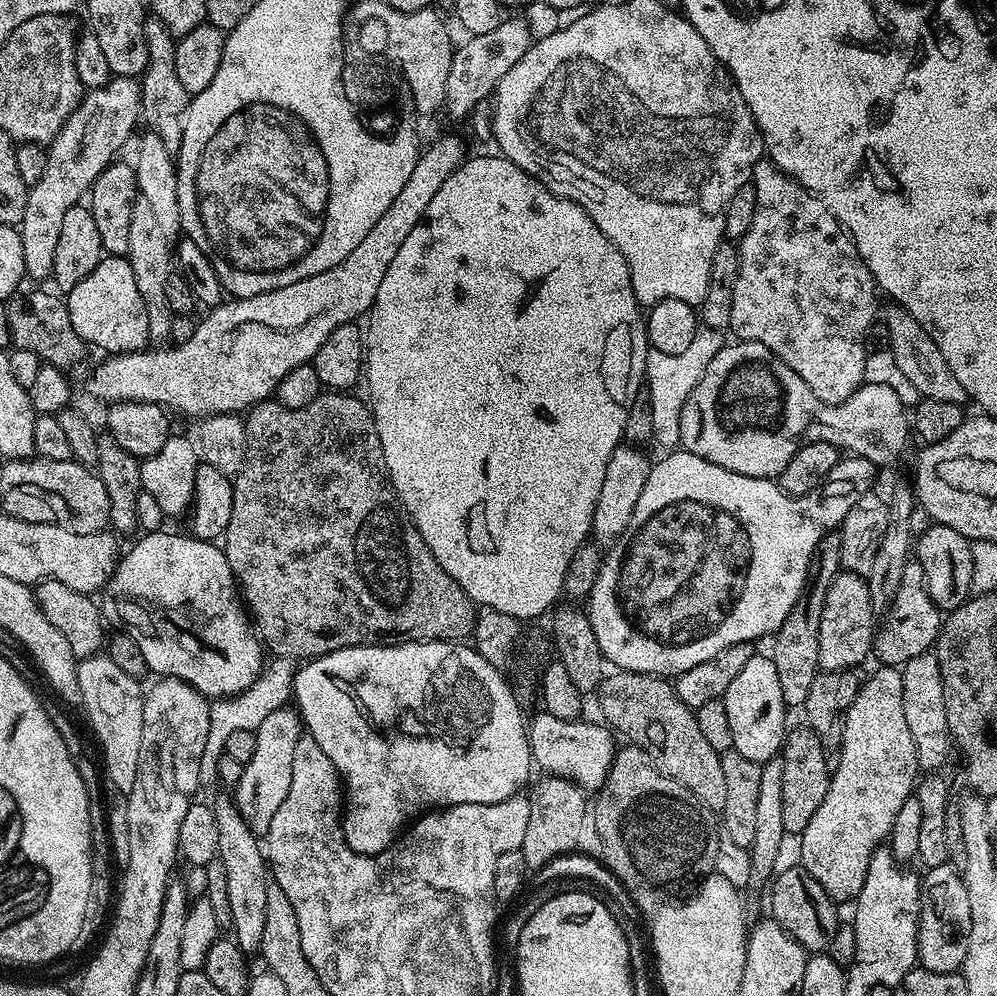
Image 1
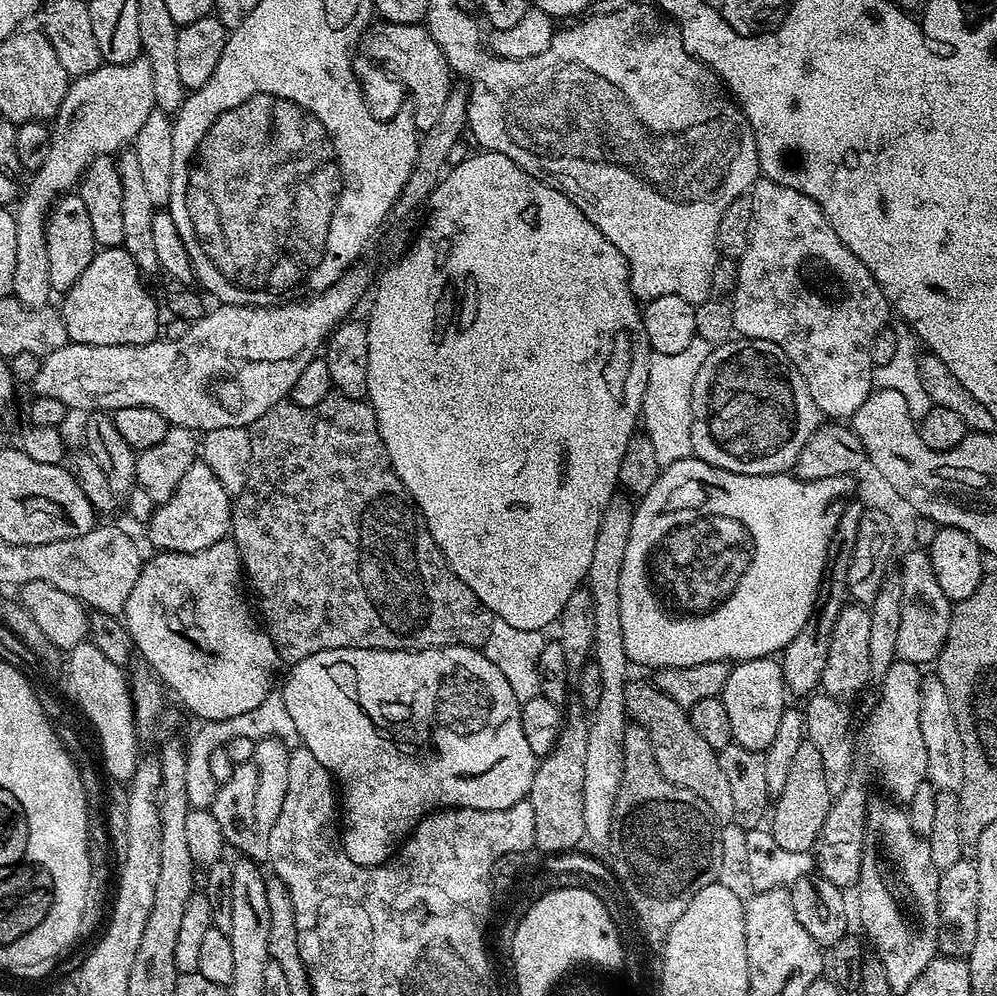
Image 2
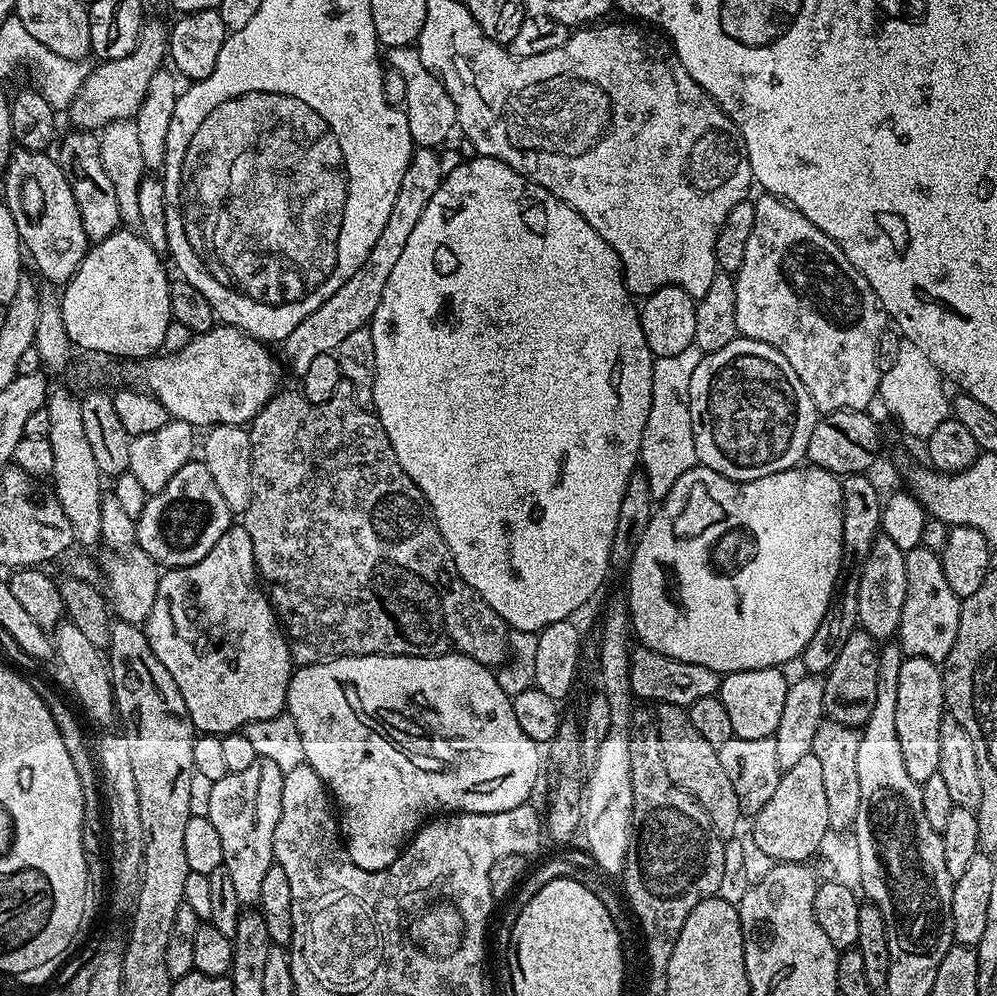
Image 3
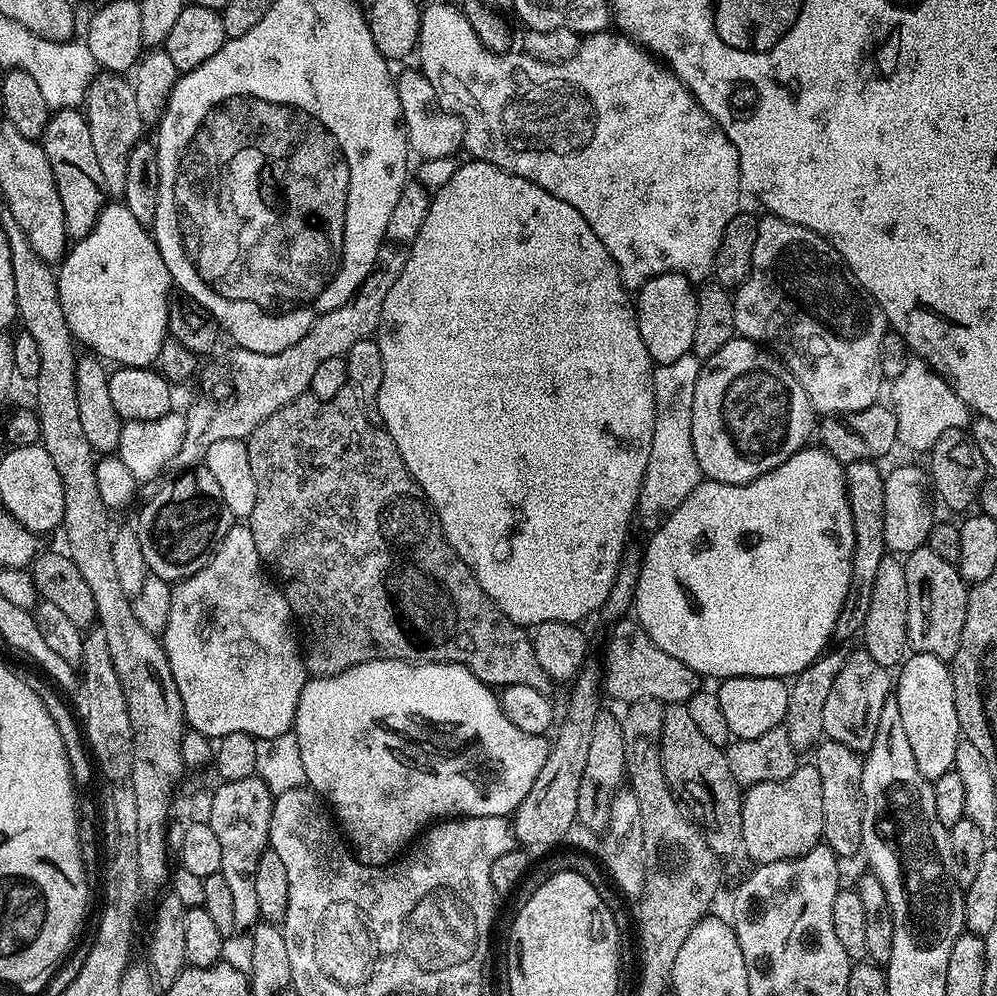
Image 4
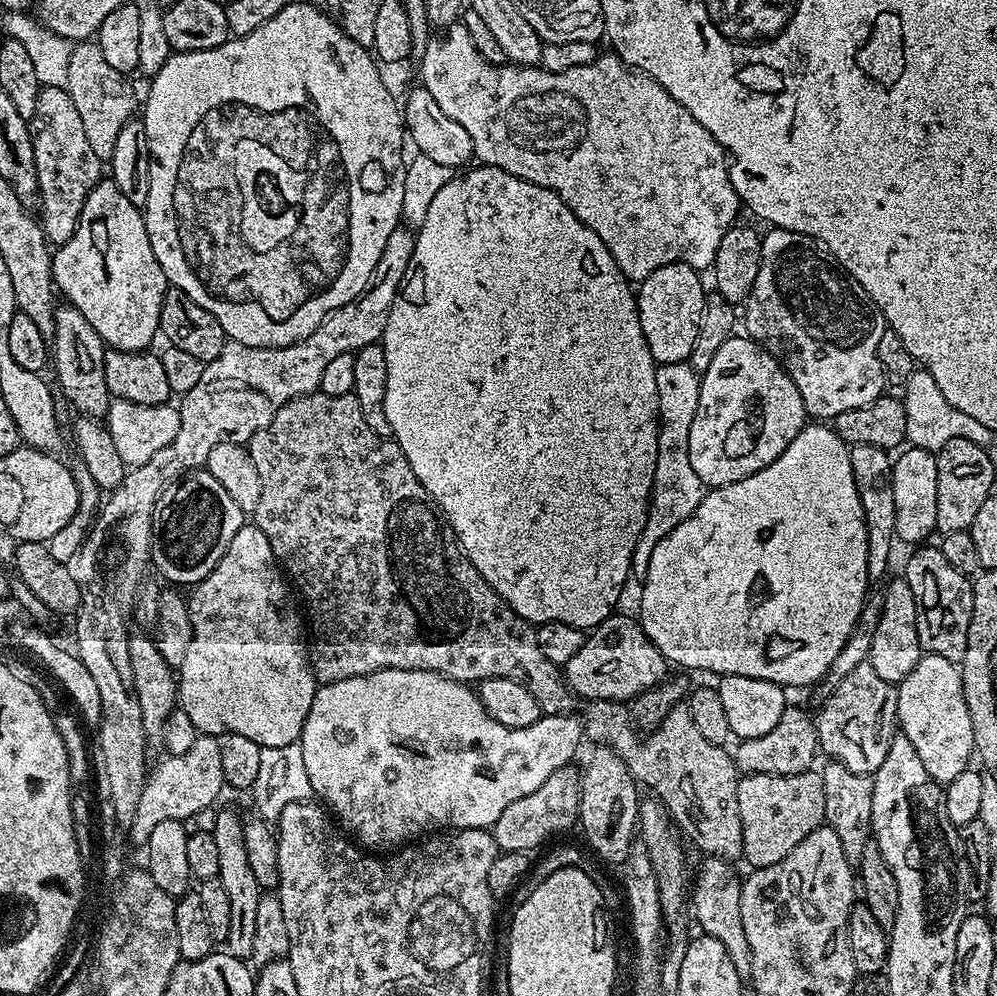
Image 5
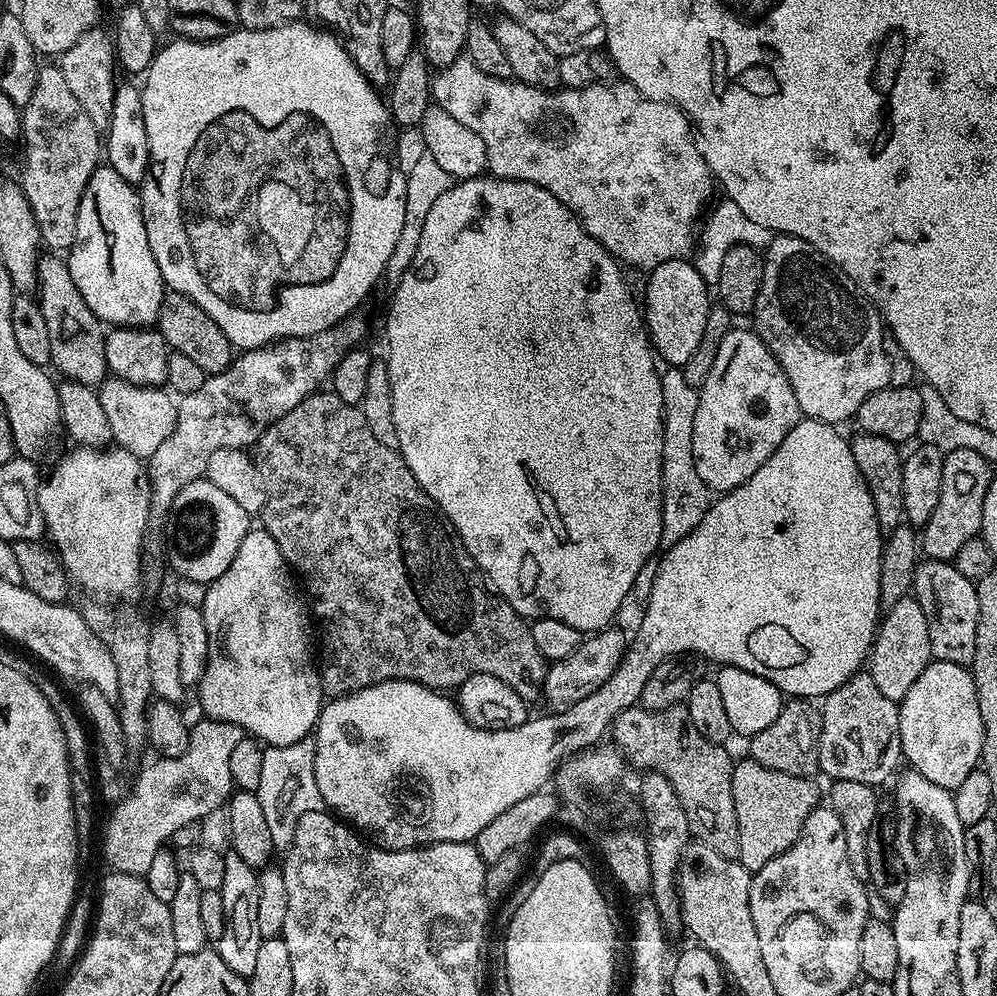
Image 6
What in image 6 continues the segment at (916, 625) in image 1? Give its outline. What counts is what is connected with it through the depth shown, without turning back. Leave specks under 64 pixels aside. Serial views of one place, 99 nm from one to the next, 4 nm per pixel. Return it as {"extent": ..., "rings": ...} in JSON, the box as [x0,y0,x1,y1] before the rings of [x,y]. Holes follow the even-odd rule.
{"extent":[912,559,980,665],"rings":[[[925,559],[916,565],[912,587],[916,600],[926,614],[926,626],[930,626],[933,657],[955,664],[971,665],[980,617],[976,584],[958,574],[955,563]]]}

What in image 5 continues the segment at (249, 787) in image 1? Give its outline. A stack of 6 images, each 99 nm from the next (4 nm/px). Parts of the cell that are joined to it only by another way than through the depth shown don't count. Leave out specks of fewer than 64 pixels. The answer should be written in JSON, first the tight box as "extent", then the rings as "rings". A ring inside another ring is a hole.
{"extent":[210,812,262,961],"rings":[[[220,812],[216,816],[216,825],[210,828],[214,843],[218,846],[219,880],[226,886],[230,897],[230,934],[226,941],[226,951],[240,960],[247,961],[254,950],[254,930],[256,929],[256,912],[258,898],[262,889],[250,870],[250,861],[246,858],[246,838],[242,816],[236,812]]]}

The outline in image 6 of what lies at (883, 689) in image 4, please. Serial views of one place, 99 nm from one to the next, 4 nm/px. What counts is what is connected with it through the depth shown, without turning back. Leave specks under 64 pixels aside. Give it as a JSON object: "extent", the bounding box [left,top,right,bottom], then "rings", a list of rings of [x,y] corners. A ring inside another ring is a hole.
{"extent":[820,670,902,786],"rings":[[[861,670],[857,672],[842,686],[838,686],[838,690],[834,690],[828,696],[823,697],[820,717],[822,718],[822,730],[820,731],[820,772],[823,775],[828,775],[827,779],[829,781],[845,780],[846,782],[862,782],[863,784],[880,786],[880,783],[888,775],[891,777],[897,771],[896,763],[901,763],[902,760],[902,753],[900,751],[900,710],[897,701],[886,698],[886,694],[882,694],[882,690],[878,690],[878,686],[874,686],[874,678],[867,671]]]}

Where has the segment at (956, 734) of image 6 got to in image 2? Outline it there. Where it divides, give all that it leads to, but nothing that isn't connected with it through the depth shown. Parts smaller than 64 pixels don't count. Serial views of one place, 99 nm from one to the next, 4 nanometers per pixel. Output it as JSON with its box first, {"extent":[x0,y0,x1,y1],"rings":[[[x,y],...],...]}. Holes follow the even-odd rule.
{"extent":[862,660,926,802],"rings":[[[897,660],[886,672],[880,686],[880,697],[862,728],[862,748],[868,751],[868,760],[876,767],[884,784],[895,799],[907,802],[914,790],[926,783],[926,746],[922,742],[922,726],[918,722],[920,709],[920,682],[922,672],[917,665]]]}

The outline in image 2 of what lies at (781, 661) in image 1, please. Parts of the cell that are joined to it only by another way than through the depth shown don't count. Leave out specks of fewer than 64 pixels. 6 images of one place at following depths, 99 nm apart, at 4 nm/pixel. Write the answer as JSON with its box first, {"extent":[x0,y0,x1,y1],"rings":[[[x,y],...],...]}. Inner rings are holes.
{"extent":[782,498,865,698],"rings":[[[856,498],[845,503],[842,514],[838,518],[838,526],[834,526],[834,534],[830,538],[828,566],[824,570],[824,581],[820,584],[820,593],[816,599],[816,607],[812,609],[812,617],[798,630],[798,634],[784,647],[782,663],[784,665],[784,687],[801,698],[807,698],[820,688],[822,670],[826,670],[826,654],[830,654],[830,638],[834,630],[834,622],[838,622],[838,614],[842,611],[848,594],[848,571],[850,558],[854,558],[854,541],[858,539],[858,526],[862,523],[865,507]]]}

